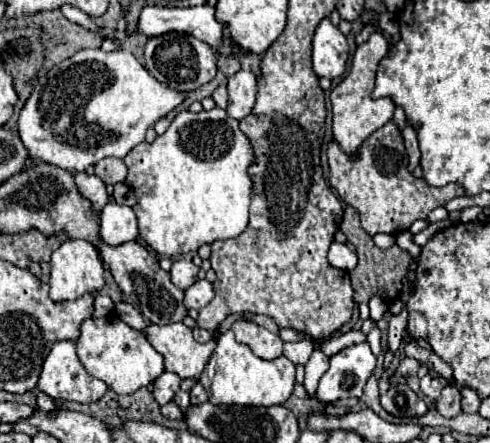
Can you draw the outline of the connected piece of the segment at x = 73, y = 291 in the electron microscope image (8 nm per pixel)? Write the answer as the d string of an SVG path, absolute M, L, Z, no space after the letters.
M67 239L51 255L51 299L53 301L75 301L85 293L95 293L103 287L103 263L97 247L85 239Z

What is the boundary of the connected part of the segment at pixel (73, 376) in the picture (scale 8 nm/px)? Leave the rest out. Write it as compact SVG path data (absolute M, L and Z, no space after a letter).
M57 341L53 345L51 353L47 355L47 359L43 363L43 369L41 369L41 377L39 377L37 387L45 395L49 395L51 399L55 399L55 401L77 401L77 403L93 403L93 401L99 401L105 395L105 391L107 391L107 385L101 379L95 379L95 377L91 377L85 371L83 363L77 357L75 343L73 341Z

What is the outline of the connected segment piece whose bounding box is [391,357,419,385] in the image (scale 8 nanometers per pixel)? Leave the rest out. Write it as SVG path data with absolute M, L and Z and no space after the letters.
M405 357L405 359L399 363L395 375L391 377L391 383L393 383L393 385L405 383L405 377L417 373L417 369L419 369L419 361L417 361L417 359L411 359L411 357Z

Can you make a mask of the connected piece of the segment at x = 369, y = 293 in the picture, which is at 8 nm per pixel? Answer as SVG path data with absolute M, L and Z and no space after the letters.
M349 205L345 207L343 223L341 223L339 229L353 243L353 247L357 251L357 257L359 257L357 267L349 273L353 289L355 289L355 303L367 303L373 295L379 295L381 299L385 299L385 303L391 303L393 299L397 299L399 293L401 293L401 279L409 271L409 263L411 263L409 253L399 249L397 243L391 245L389 249L375 247L373 241L371 241L371 235L359 223L359 213L353 207L349 207Z

